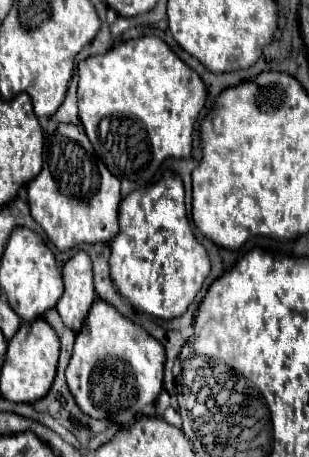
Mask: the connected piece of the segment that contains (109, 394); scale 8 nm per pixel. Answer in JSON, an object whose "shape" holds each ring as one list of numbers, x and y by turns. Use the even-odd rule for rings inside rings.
{"shape":[[96,299,88,319,76,333,66,381,78,407,86,415,130,425,146,405,156,401,162,389,164,359,164,349,154,337,130,319,122,317,106,301]]}

